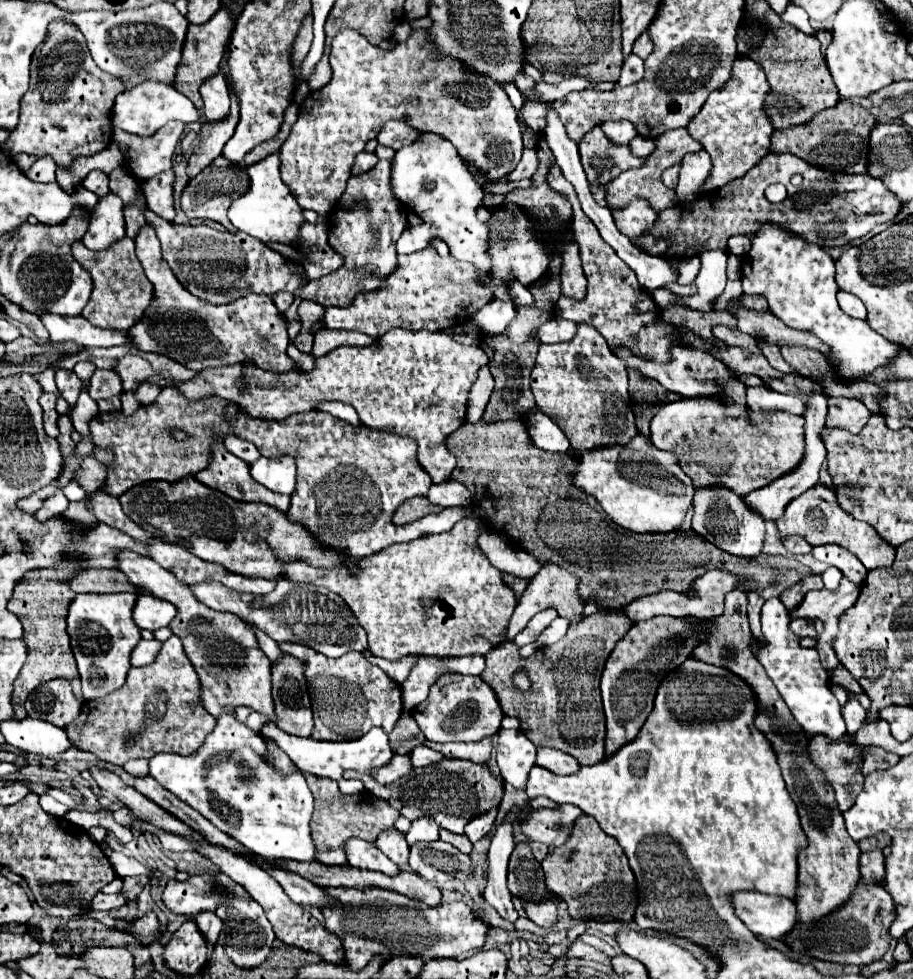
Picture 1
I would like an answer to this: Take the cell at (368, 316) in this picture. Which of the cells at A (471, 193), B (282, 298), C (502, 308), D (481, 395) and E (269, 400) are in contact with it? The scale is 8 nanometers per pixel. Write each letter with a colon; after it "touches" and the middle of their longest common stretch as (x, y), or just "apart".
A: touches (468, 263)
B: apart
C: touches (481, 307)
D: apart
E: touches (409, 331)

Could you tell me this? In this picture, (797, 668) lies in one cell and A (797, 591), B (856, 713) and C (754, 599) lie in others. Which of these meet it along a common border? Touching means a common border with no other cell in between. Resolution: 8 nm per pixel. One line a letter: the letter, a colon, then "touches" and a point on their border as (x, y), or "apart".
A: touches (784, 603)
B: touches (843, 720)
C: touches (761, 629)

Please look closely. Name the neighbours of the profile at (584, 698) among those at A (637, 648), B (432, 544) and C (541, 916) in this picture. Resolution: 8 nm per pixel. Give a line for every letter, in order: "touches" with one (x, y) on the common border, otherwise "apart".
A: touches (600, 692)
B: touches (494, 647)
C: apart

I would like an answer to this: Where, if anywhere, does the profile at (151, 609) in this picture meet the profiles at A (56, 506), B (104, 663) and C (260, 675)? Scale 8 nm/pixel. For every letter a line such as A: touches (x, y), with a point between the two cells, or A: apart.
A: apart
B: touches (132, 616)
C: touches (166, 601)

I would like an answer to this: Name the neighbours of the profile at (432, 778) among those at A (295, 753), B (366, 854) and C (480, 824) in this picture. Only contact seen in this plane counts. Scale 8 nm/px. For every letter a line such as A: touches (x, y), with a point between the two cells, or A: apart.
A: touches (355, 770)
B: apart
C: touches (478, 815)

